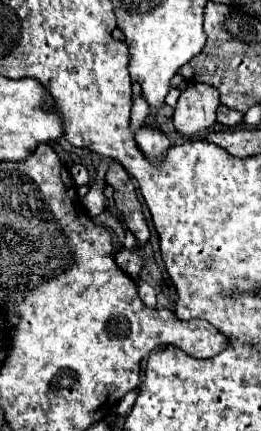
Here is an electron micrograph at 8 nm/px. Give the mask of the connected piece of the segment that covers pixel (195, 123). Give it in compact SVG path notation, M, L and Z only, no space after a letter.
M189 84L175 104L173 124L181 134L193 136L201 130L211 128L217 122L215 120L217 106L219 106L217 88L209 84Z

